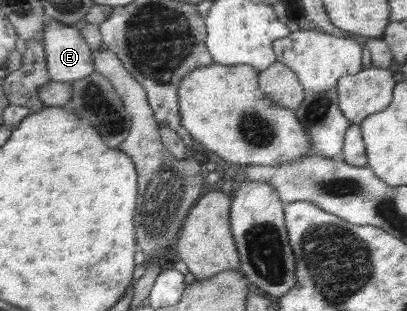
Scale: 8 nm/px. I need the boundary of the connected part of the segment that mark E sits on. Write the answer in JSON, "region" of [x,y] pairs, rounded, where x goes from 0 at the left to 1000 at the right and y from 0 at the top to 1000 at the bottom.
{"region":[[[123,58],[106,93],[130,260],[187,264],[236,232],[236,186],[194,87]]]}

